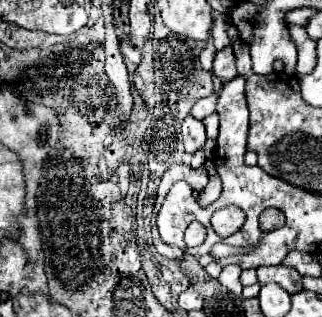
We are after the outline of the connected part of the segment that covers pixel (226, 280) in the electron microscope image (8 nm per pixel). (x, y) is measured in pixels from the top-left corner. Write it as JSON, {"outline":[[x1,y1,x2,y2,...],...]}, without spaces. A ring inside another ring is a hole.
{"outline":[[227,265,227,267,223,267,223,273,219,275,219,283,225,285,231,293,241,295,243,285,239,281,239,273,241,273,241,269,237,265]]}

